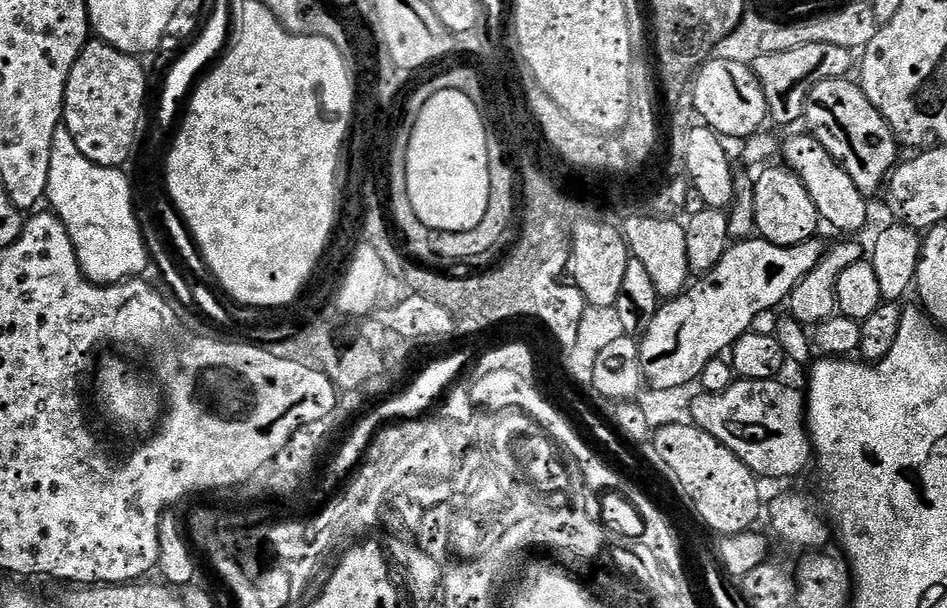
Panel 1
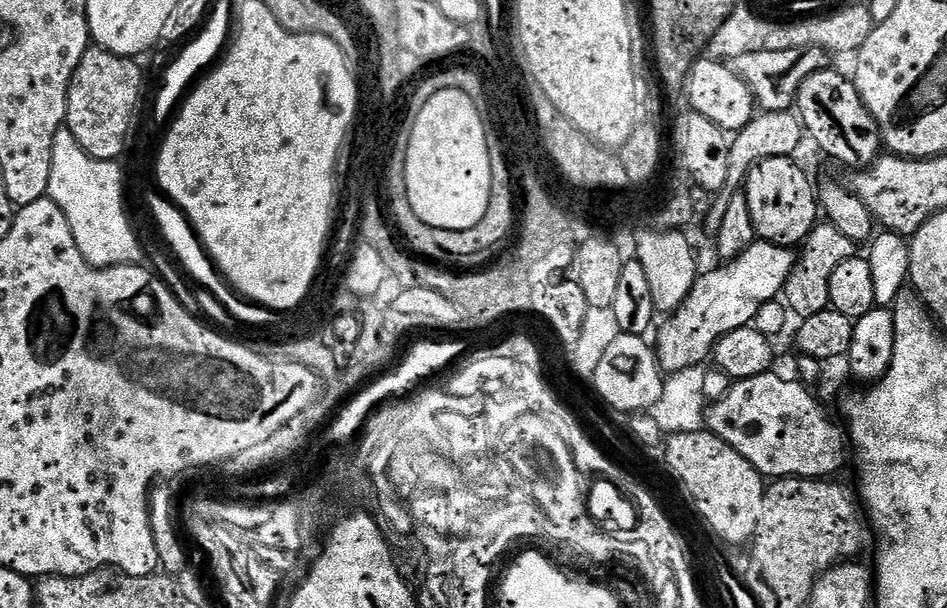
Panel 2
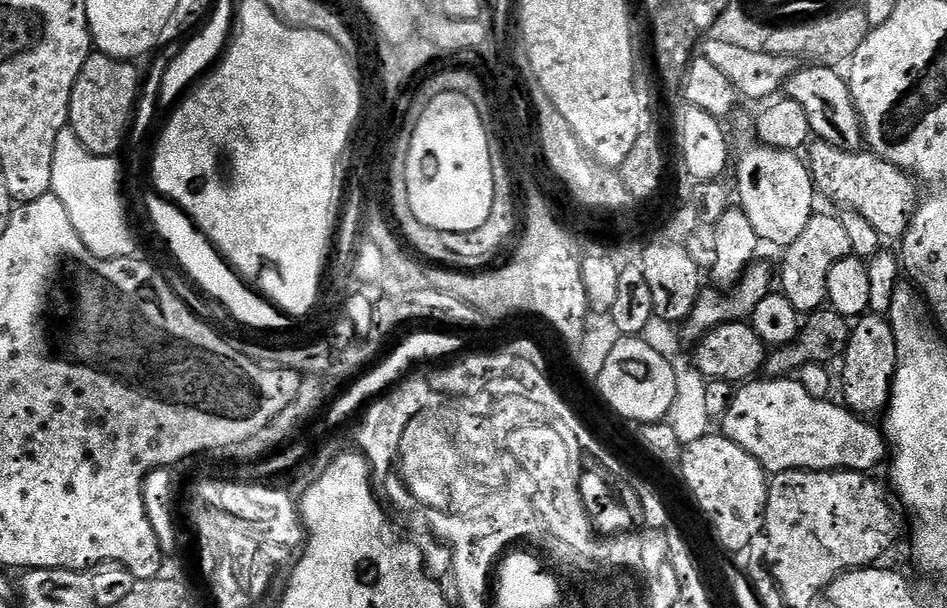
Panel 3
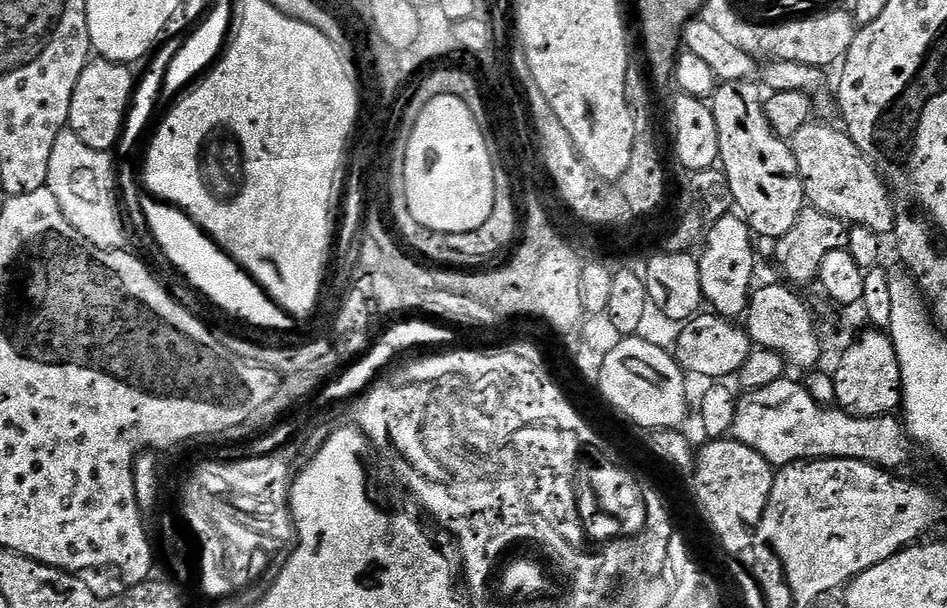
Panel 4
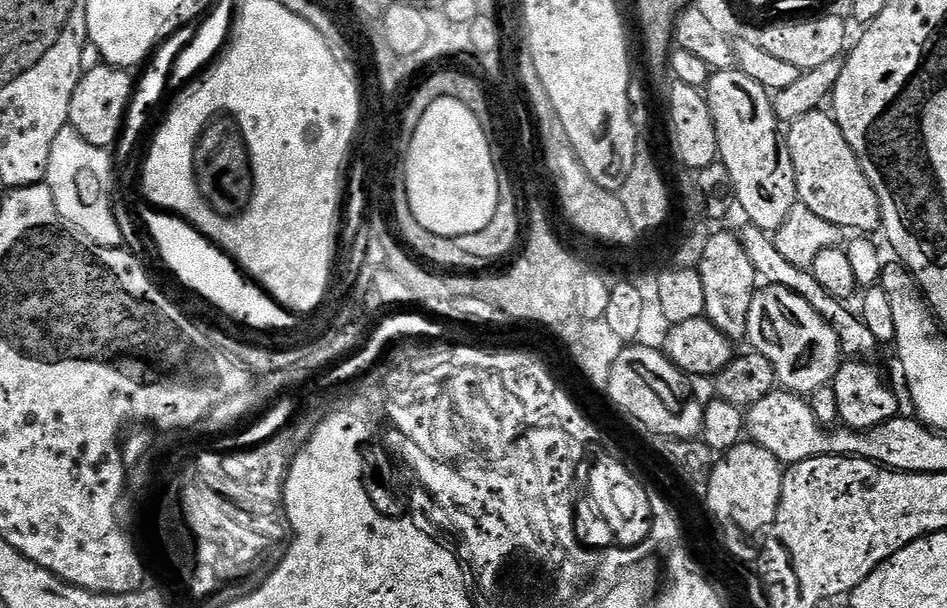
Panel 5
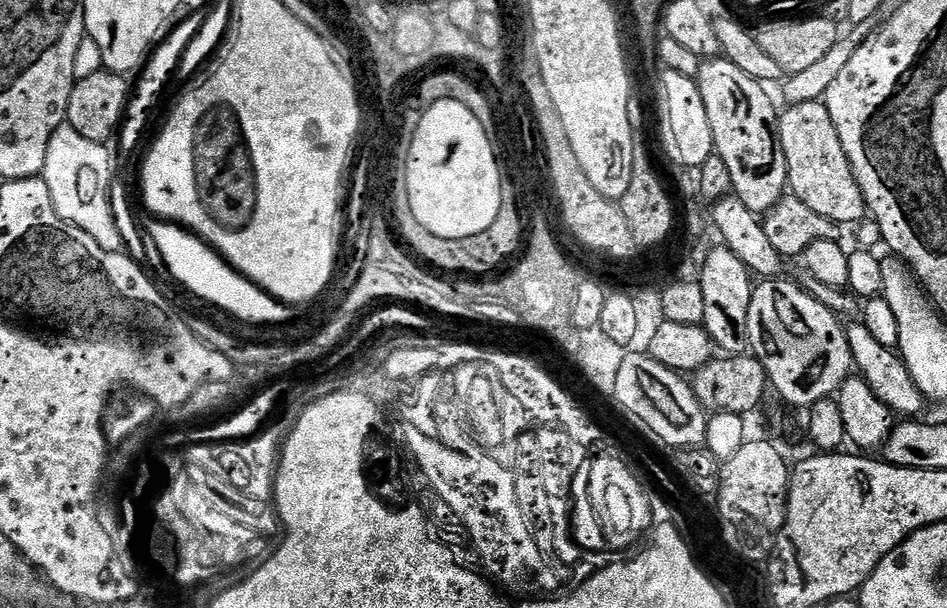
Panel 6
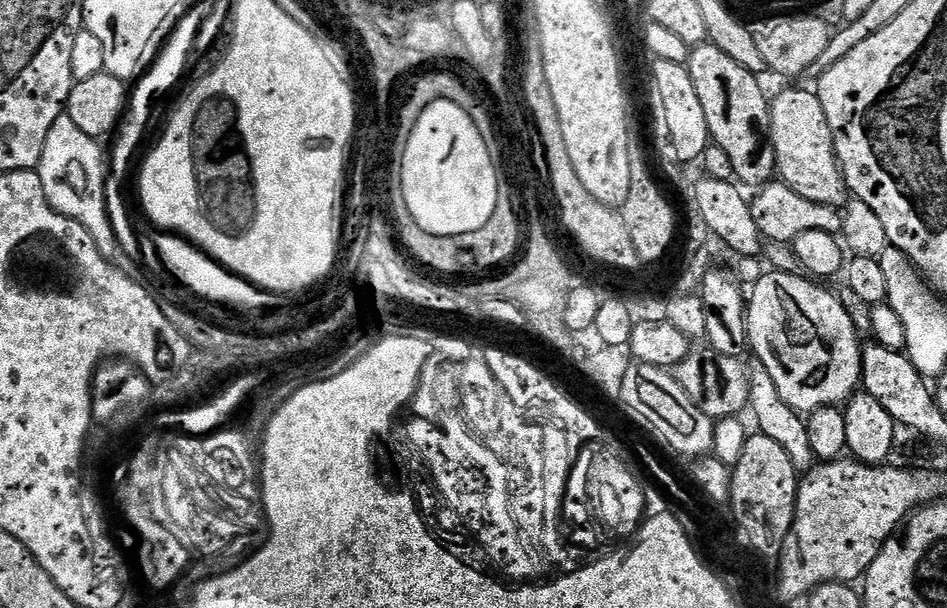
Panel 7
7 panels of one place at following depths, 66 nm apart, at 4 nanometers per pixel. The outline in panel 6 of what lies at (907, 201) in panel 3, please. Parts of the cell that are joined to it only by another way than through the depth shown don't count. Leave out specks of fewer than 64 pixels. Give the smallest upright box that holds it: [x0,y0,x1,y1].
[779,100,866,226]

